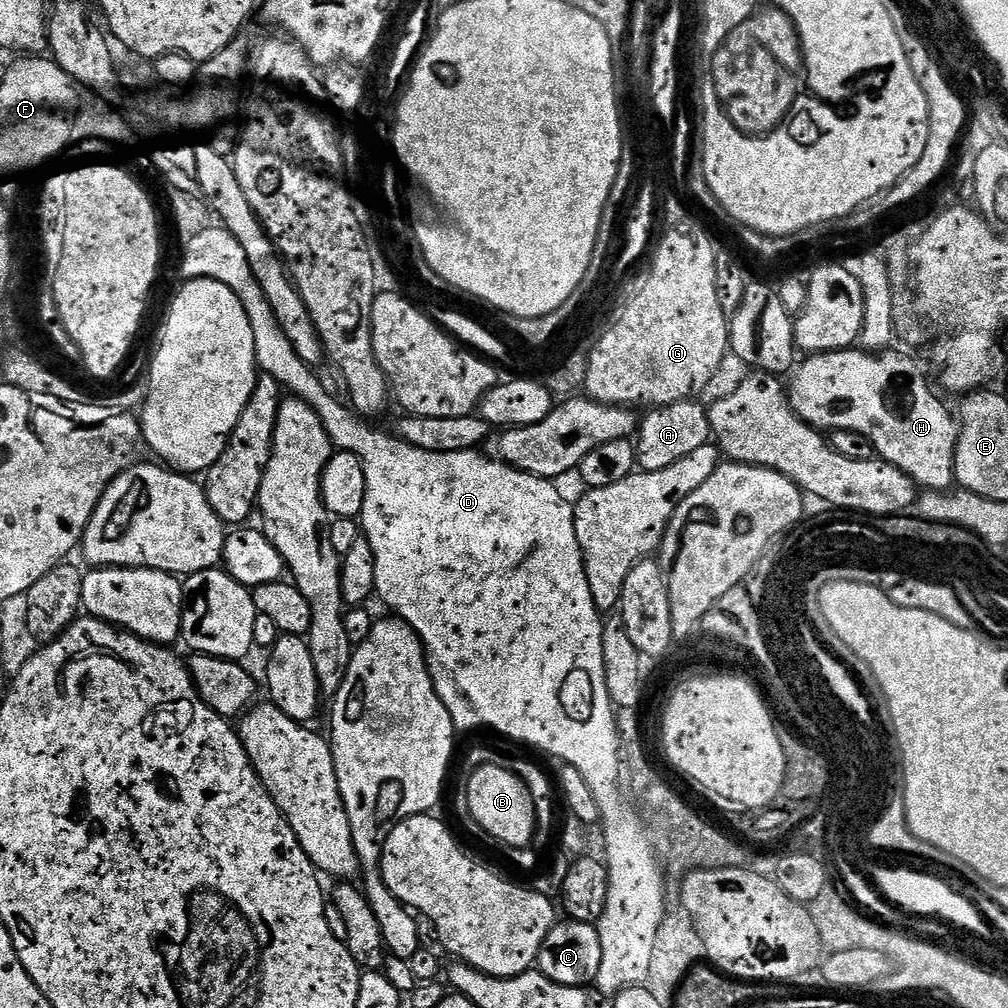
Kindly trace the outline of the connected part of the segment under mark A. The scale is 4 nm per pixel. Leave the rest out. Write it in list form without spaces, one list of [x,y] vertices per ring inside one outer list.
[[[693,398],[653,407],[649,411],[652,413],[639,421],[639,429],[634,436],[639,471],[666,470],[666,466],[674,466],[674,462],[686,458],[686,454],[699,450],[713,439],[708,408],[698,401],[699,399]]]

